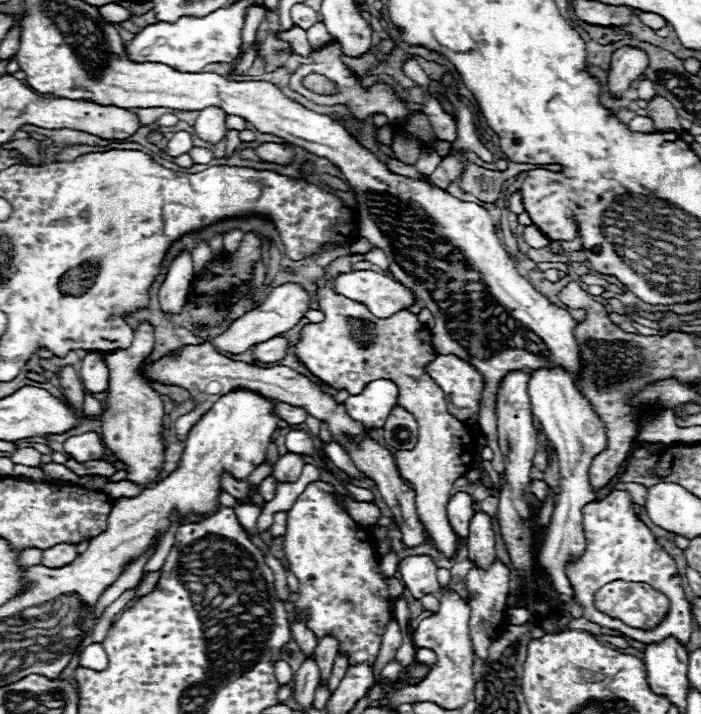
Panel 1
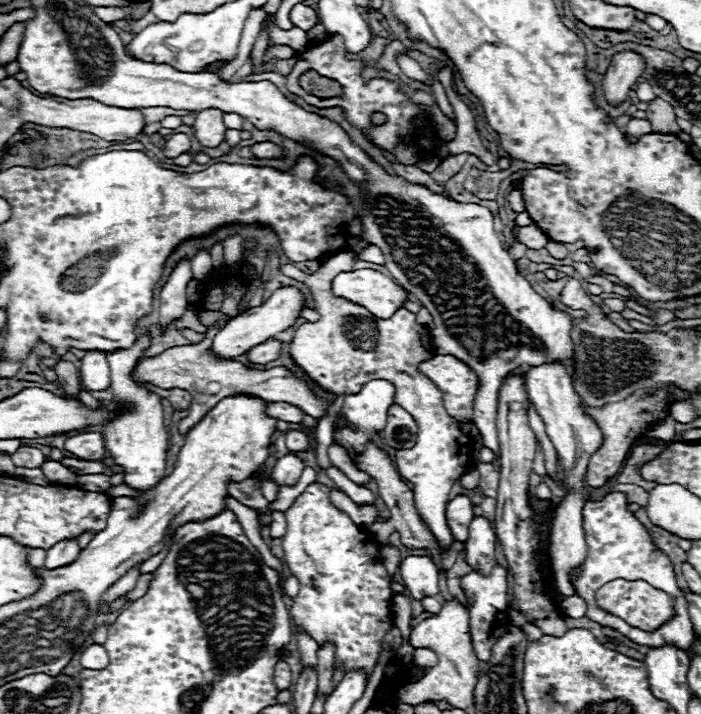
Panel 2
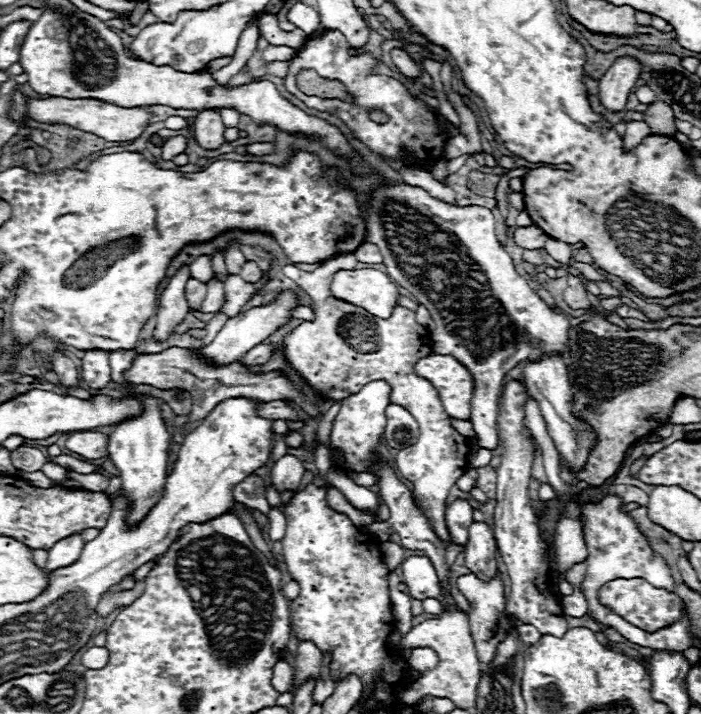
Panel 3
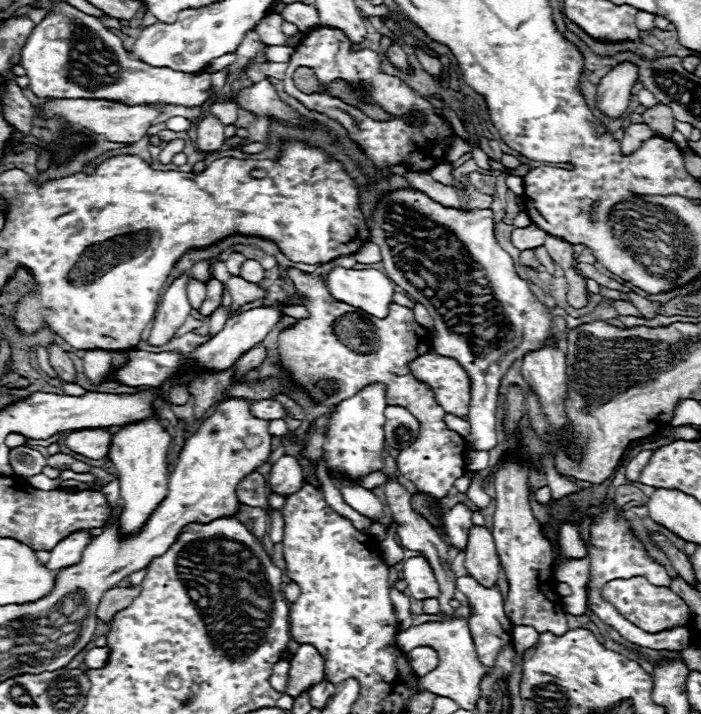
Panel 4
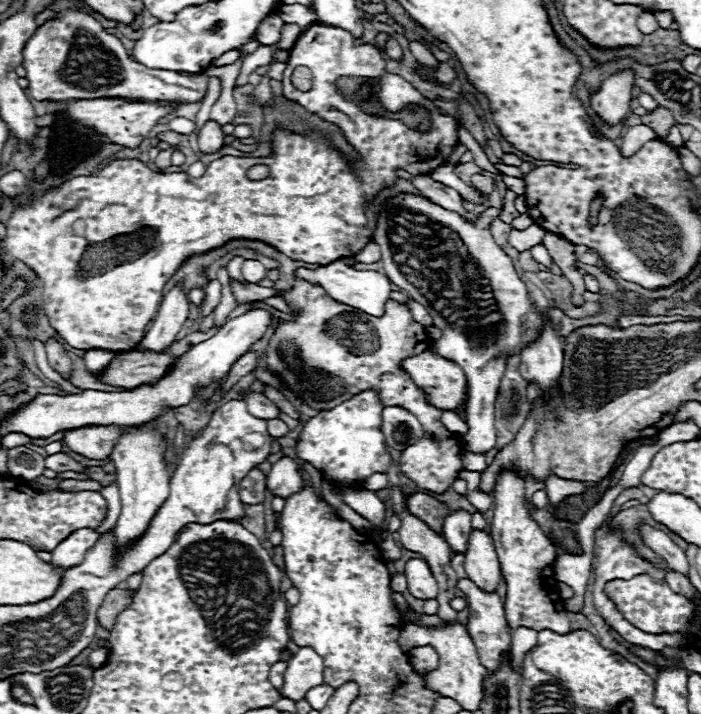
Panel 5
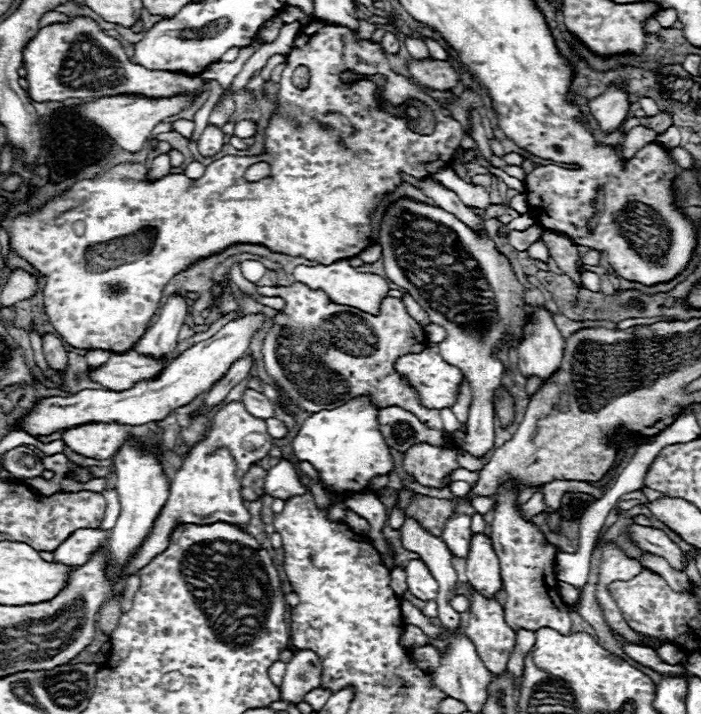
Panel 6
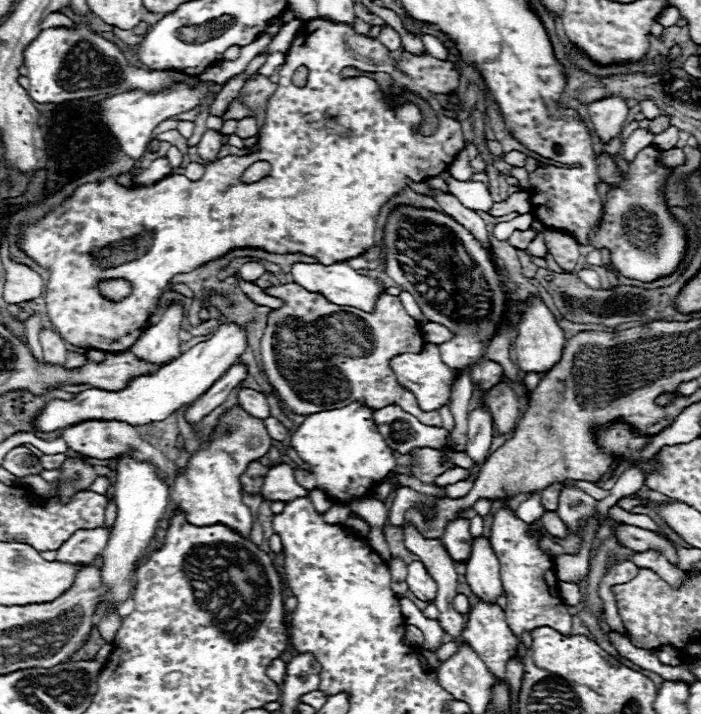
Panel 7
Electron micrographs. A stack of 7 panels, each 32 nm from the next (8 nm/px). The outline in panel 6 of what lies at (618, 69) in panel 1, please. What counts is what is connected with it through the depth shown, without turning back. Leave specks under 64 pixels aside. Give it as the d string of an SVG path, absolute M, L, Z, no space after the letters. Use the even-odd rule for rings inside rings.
M606 88L606 92L598 98L594 98L590 104L590 114L594 116L594 120L598 122L600 130L604 134L616 132L624 120L628 118L628 96L622 90L614 90L614 88Z

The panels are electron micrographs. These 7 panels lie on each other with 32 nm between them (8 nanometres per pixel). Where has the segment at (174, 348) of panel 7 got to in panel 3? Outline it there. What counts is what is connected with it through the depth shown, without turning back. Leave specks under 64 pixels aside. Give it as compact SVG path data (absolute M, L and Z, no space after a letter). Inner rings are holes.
M182 268L164 288L158 302L158 314L156 314L156 330L154 340L164 342L178 324L184 322L186 314L190 312L188 300L186 300L186 282L190 280L190 270Z

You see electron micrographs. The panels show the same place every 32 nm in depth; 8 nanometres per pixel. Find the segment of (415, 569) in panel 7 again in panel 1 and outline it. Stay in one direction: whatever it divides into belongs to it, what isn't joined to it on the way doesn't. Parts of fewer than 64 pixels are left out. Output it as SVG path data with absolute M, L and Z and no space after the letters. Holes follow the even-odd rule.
M408 556L400 562L398 572L402 584L416 600L420 600L426 594L440 592L440 584L436 578L438 566L430 556Z

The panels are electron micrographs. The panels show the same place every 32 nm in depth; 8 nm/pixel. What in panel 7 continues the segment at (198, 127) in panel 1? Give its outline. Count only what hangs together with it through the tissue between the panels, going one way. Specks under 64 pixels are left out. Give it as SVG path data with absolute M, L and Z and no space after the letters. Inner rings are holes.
M206 130L200 144L196 146L198 148L198 154L202 160L206 160L208 164L212 164L214 160L218 160L218 152L220 152L220 146L222 146L222 134L214 132L214 130Z

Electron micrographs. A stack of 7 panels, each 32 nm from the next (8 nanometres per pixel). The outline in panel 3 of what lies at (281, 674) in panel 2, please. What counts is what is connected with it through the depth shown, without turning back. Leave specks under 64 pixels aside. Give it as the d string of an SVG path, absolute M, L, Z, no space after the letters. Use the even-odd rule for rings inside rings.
M280 660L276 666L274 666L274 674L272 674L272 684L278 692L288 692L290 684L292 684L292 668L288 662Z

